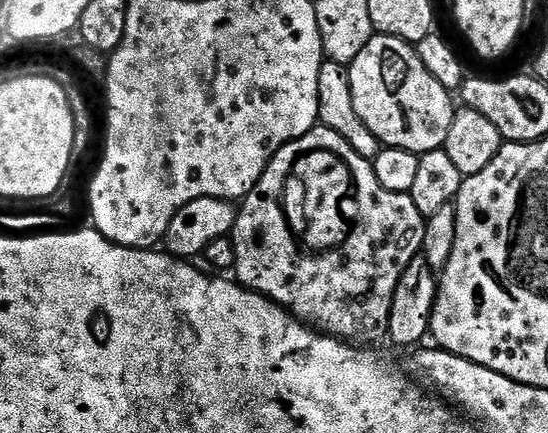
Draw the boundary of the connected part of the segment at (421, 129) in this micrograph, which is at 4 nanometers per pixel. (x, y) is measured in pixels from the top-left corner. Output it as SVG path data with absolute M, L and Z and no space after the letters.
M375 34L357 52L347 75L357 116L384 147L401 148L417 155L446 147L457 106L451 103L452 91L429 76L429 68L421 64L419 51L412 43Z

